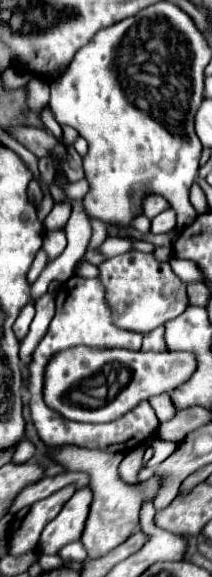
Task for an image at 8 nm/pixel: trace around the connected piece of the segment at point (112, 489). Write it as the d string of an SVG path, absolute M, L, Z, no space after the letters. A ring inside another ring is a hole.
M41 445L41 451L49 453L53 461L71 467L71 471L85 471L91 475L91 491L93 491L93 503L87 519L87 527L83 531L83 547L87 551L89 559L97 559L109 551L113 551L117 545L121 545L129 535L129 529L139 529L139 509L143 499L153 499L157 493L157 479L151 477L147 483L137 483L137 485L127 485L117 473L119 453L107 453L107 451L87 451L79 447L61 447L61 449L49 449Z

